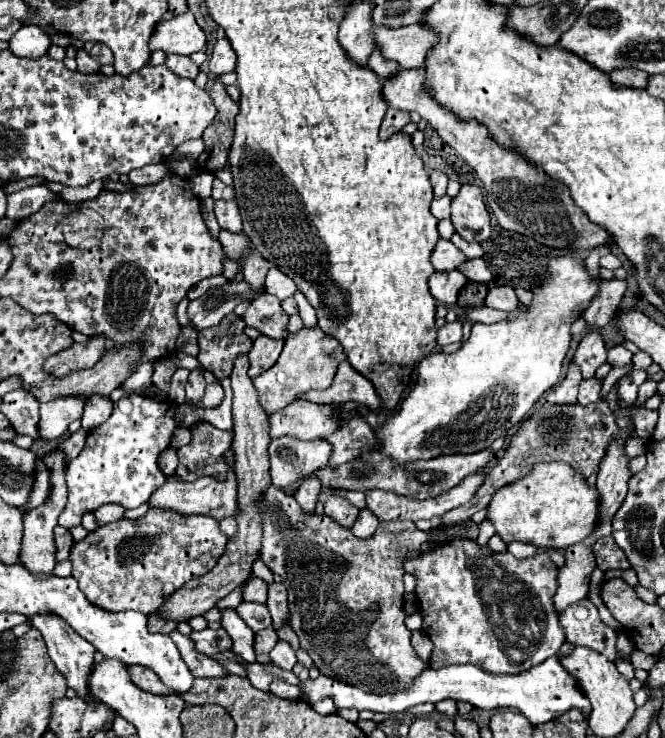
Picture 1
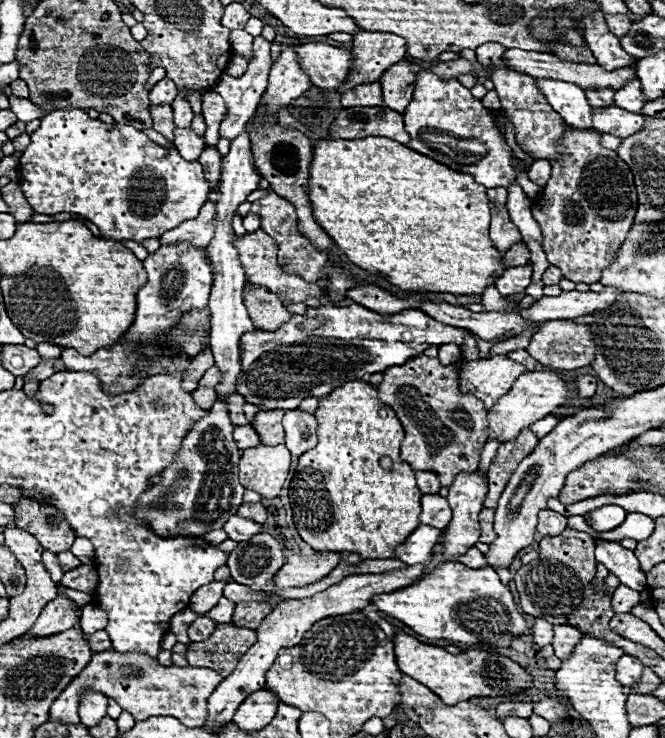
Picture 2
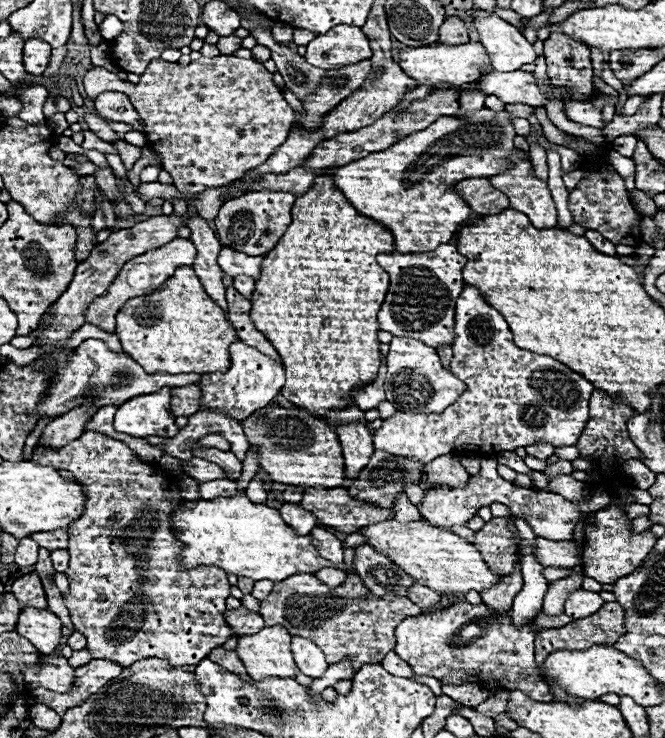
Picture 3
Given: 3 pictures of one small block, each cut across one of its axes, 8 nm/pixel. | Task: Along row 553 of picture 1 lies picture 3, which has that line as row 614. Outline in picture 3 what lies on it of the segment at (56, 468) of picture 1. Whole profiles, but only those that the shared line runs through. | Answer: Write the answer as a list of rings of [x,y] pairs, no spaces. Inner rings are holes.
[[[24,608],[18,618],[16,632],[28,638],[40,654],[50,654],[60,640],[60,618],[50,610]]]

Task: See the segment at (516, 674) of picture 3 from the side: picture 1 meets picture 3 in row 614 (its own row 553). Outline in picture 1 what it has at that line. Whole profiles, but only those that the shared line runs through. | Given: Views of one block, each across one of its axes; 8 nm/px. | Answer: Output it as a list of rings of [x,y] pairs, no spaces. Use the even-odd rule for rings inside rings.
[[[456,536],[444,546],[420,552],[412,560],[408,558],[404,570],[416,576],[414,596],[424,620],[422,630],[434,644],[430,668],[470,662],[492,674],[518,674],[556,654],[566,640],[552,602],[558,588],[558,566],[546,554],[518,560],[510,552],[496,554],[478,546],[476,540]]]

